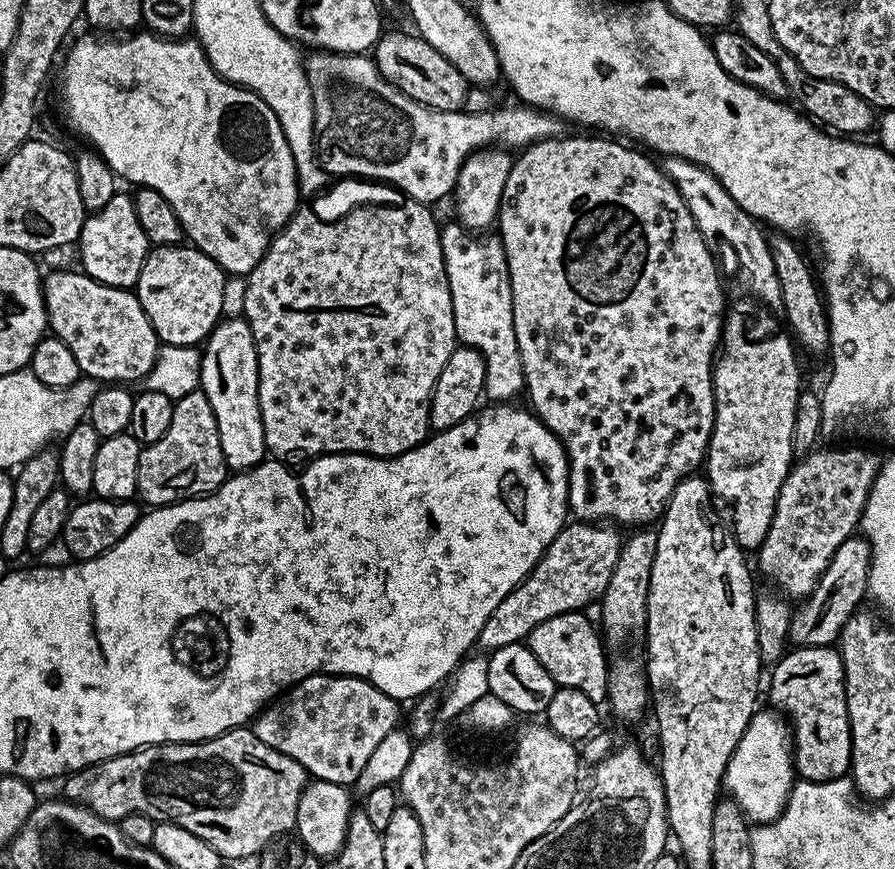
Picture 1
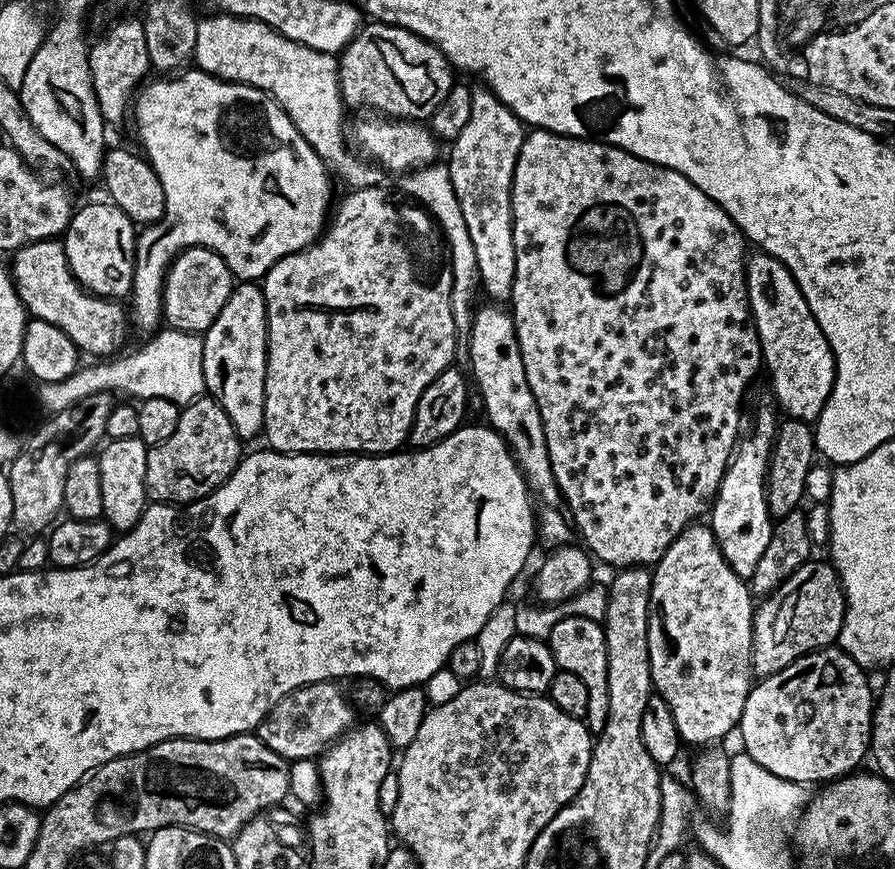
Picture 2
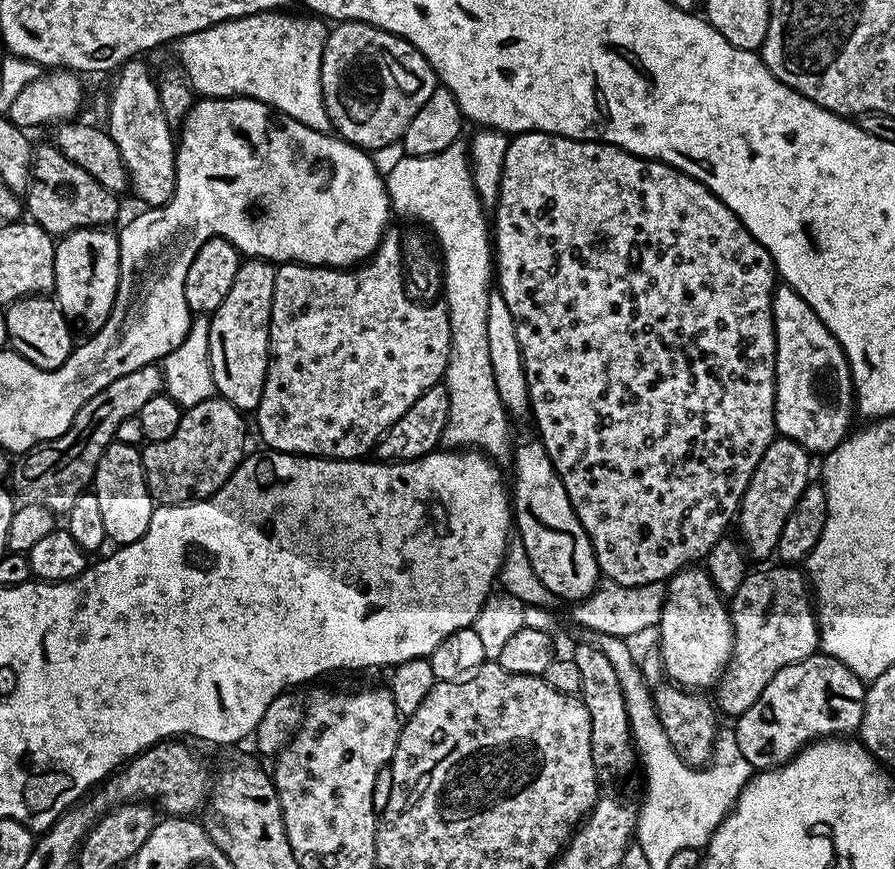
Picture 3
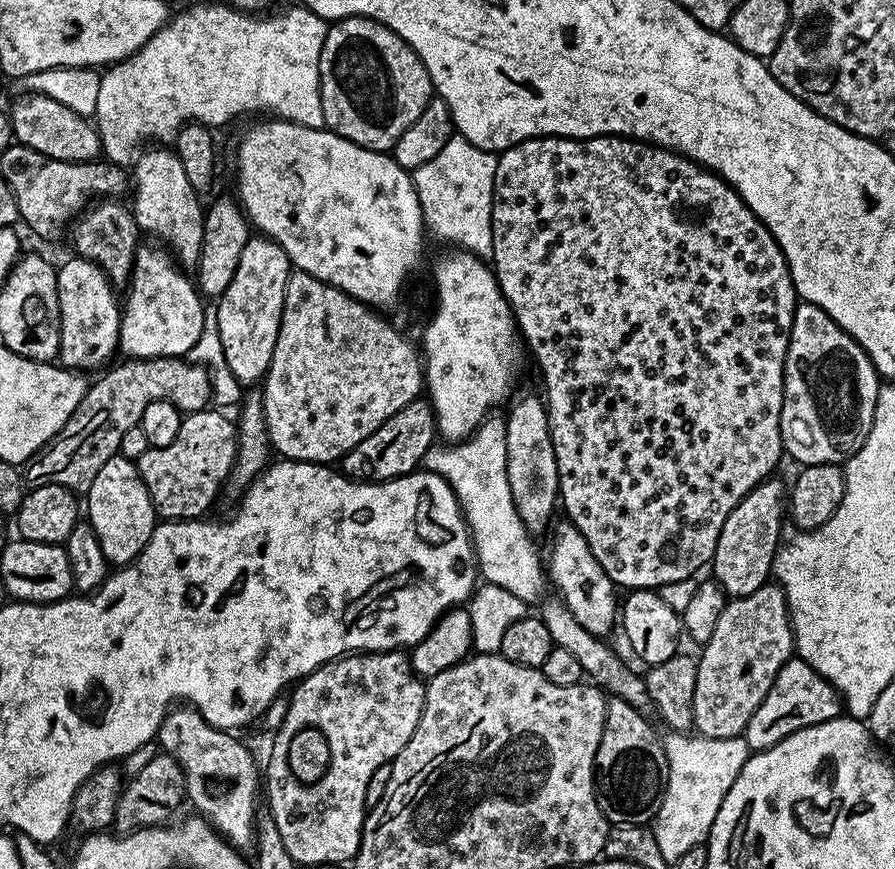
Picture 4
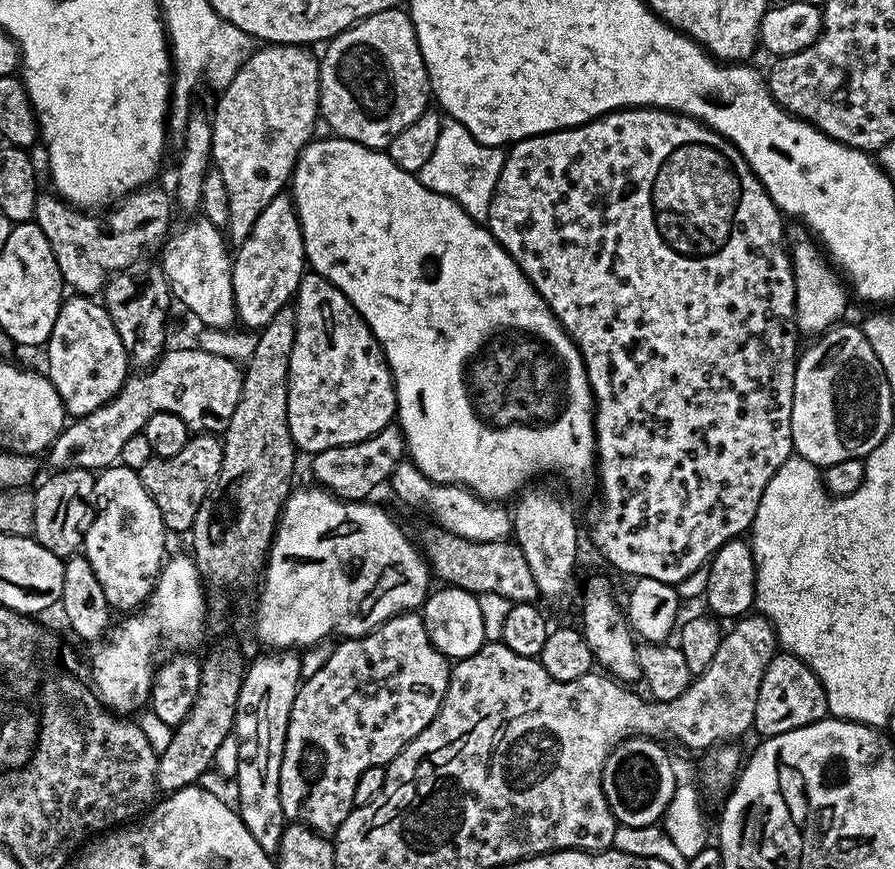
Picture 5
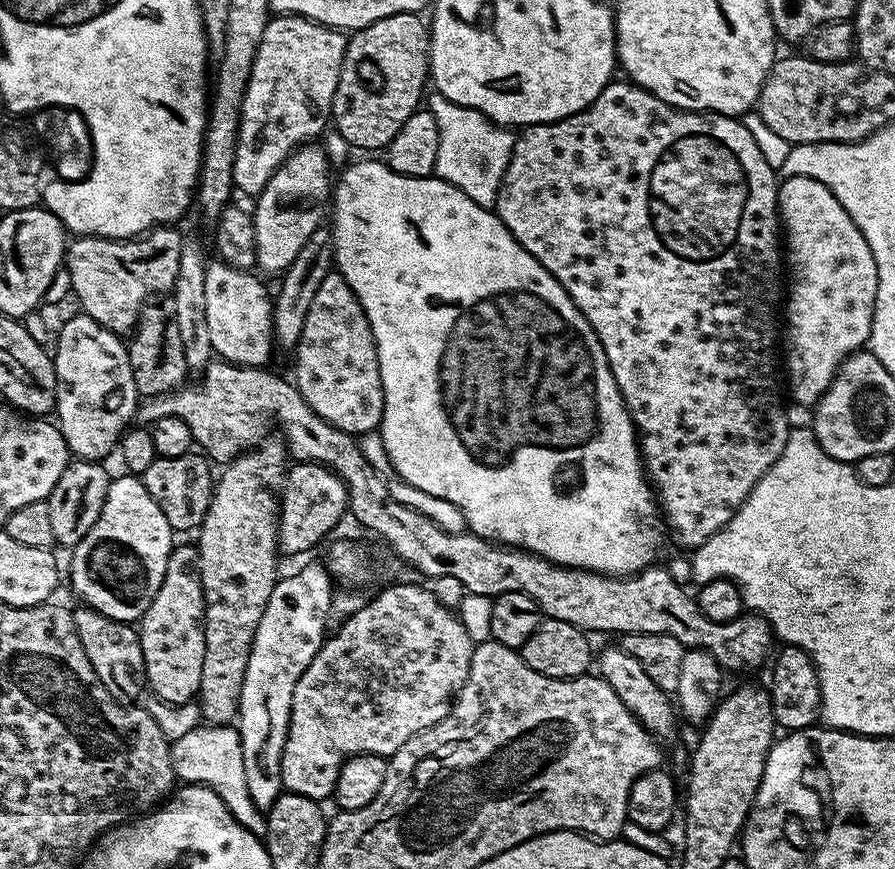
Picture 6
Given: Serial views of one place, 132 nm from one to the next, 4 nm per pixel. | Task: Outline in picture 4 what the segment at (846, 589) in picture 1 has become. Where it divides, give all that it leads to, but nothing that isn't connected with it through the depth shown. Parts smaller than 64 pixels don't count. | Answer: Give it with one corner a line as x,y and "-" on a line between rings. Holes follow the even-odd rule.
769,582
754,590
754,594
746,594
746,598
729,599
701,652
698,686
694,686
695,731
706,738
743,736
778,670
794,656
792,620
788,617
784,589

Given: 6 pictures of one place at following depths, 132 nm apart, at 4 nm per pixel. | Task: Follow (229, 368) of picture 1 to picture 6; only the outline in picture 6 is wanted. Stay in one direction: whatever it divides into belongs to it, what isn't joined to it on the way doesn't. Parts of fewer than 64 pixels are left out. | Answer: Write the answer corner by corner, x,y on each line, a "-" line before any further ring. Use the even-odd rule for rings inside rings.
309,142
300,145
284,159
284,165
266,182
260,195
255,197
252,221
254,222
254,242
256,243
256,268
261,273
276,272
282,274
298,258
298,250
306,246
306,238
314,234
325,223
326,209
330,204
330,193
334,188
334,176
328,173
328,156
319,148
319,143

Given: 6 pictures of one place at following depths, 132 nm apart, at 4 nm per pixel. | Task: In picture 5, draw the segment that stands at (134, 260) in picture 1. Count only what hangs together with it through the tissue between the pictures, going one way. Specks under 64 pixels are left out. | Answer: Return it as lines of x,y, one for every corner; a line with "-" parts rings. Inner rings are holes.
83,294
69,295
61,303
46,351
48,381
54,390
58,390
58,398
64,403
65,413
72,418
89,416
103,404
108,404
119,394
130,375
127,352
106,308
99,299

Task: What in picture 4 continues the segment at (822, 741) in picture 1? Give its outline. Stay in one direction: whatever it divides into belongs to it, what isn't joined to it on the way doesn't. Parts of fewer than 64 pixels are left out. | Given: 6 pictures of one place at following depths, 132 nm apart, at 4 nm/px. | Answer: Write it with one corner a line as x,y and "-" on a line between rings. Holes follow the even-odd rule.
793,658
784,663
782,670
778,670
766,698
762,698
758,710
754,710
754,718
750,718
743,737
749,749
769,748
798,730
835,720
841,712
842,697
836,687
807,662

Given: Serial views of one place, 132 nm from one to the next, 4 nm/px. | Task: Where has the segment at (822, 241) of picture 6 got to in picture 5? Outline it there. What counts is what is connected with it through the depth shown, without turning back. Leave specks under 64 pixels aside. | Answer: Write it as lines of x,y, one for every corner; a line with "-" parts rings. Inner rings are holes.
795,227
787,229
786,240
790,245
792,273
796,279
796,326
801,333
823,334
845,319
850,292
841,273
822,255
821,245
803,227

